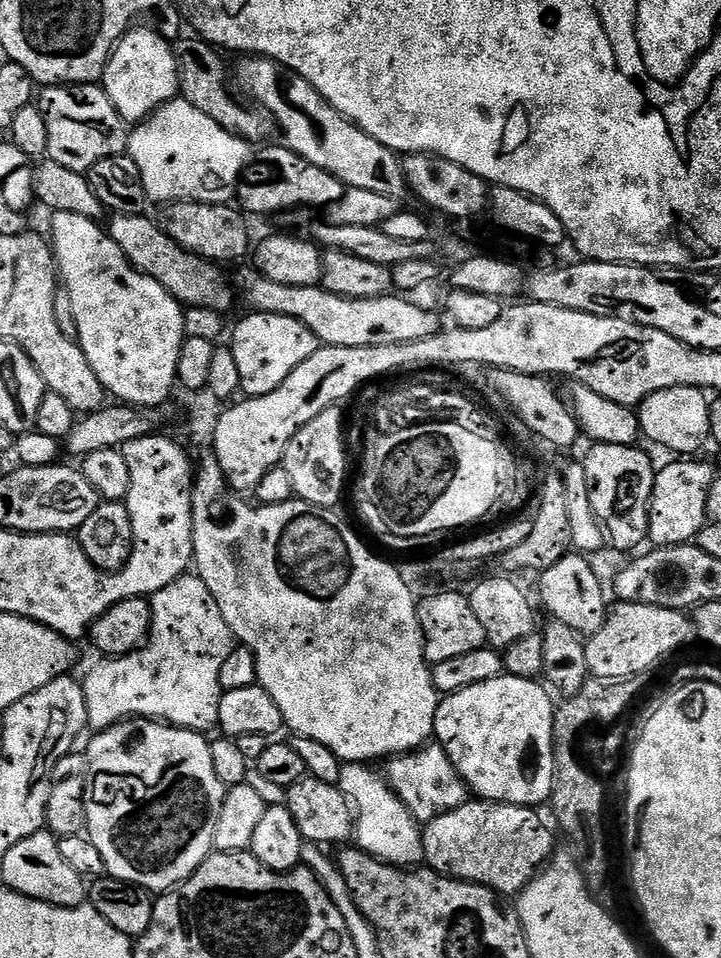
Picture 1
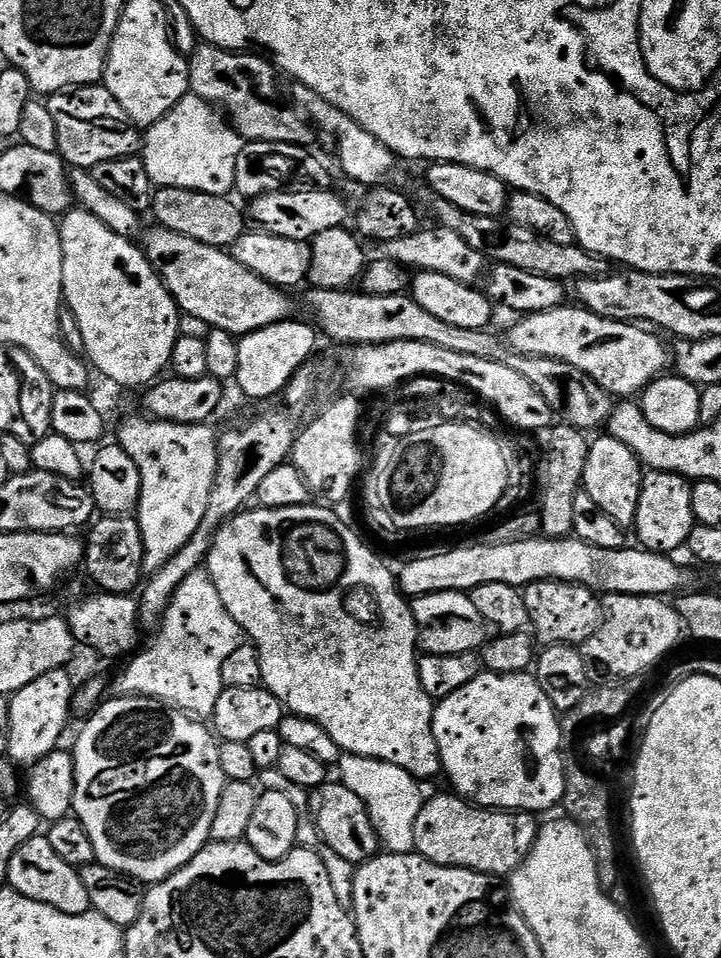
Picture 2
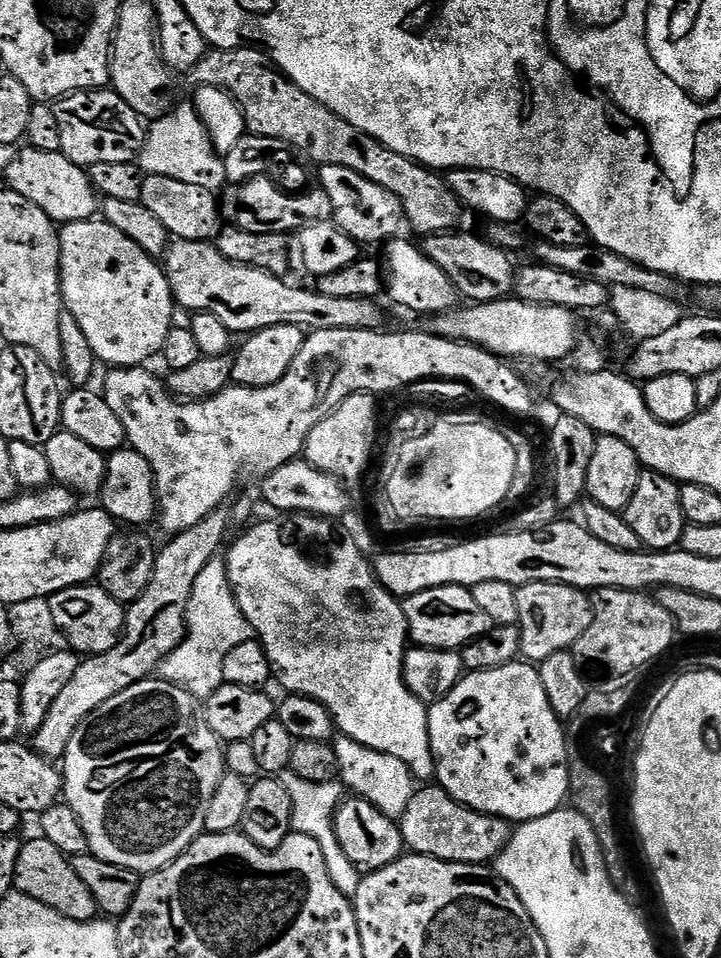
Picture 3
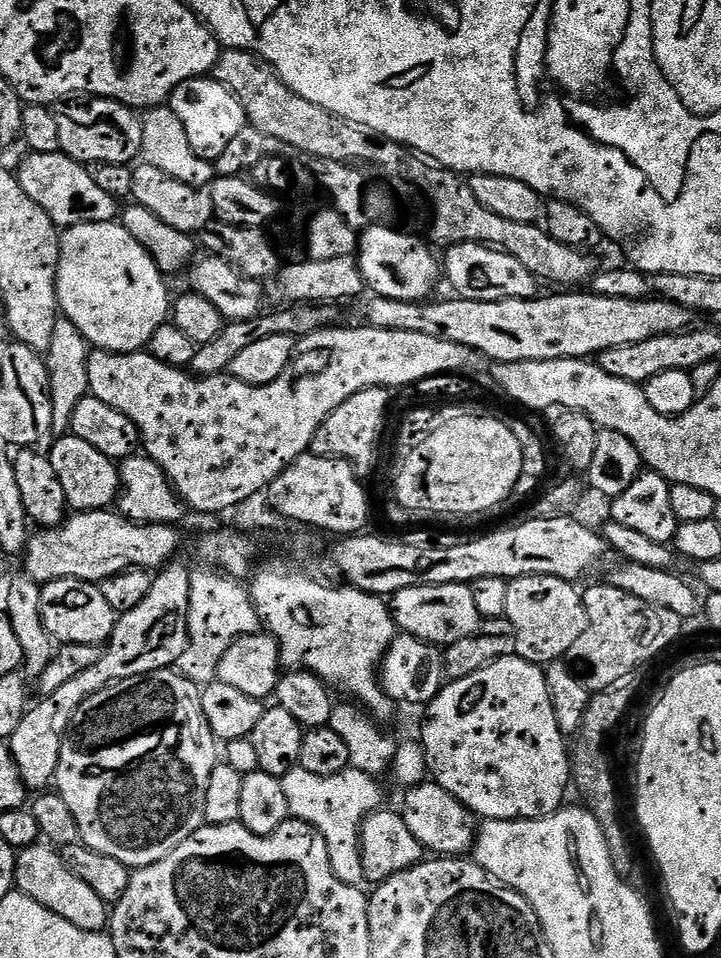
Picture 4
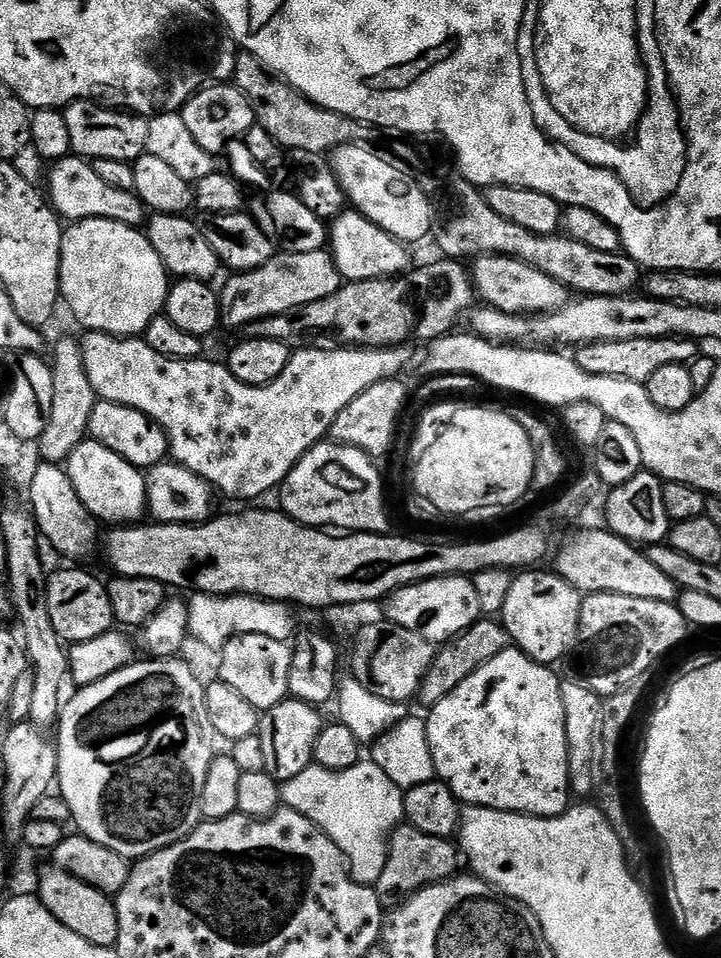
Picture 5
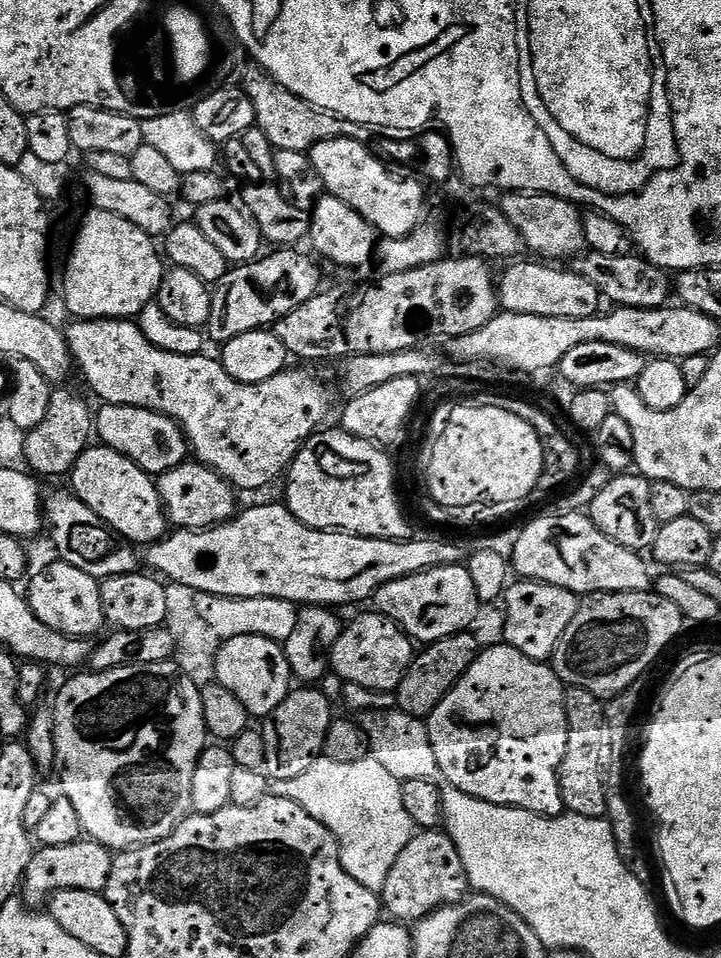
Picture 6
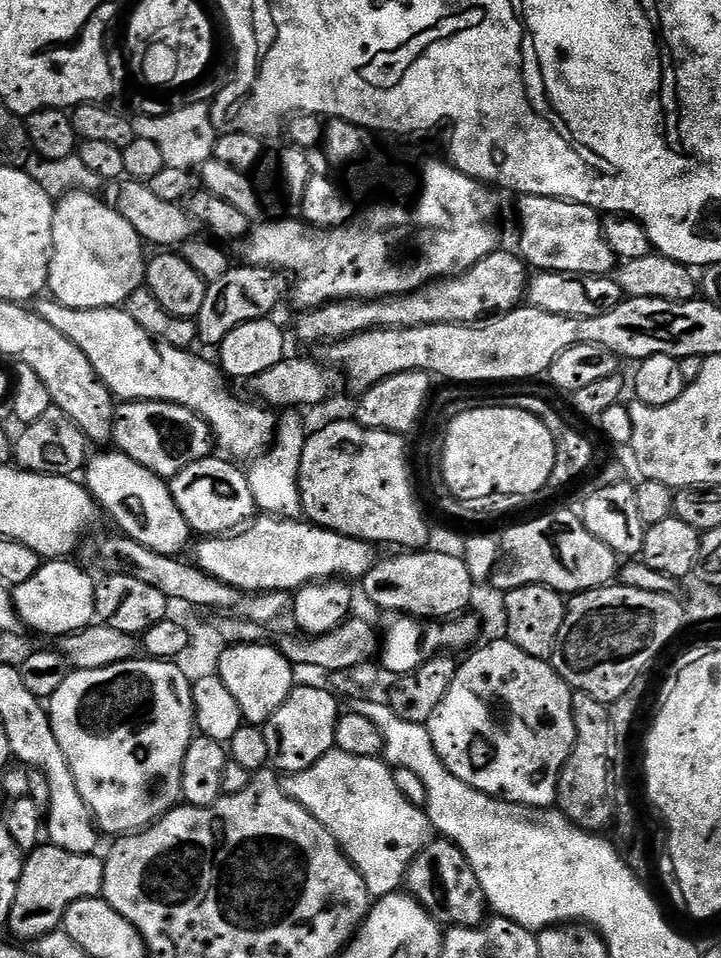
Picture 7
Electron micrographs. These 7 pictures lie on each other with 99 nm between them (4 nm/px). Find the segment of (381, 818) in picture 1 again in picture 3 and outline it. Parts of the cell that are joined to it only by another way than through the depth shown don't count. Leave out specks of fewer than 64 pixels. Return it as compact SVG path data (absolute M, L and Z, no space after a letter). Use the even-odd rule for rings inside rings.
M343 734L333 739L332 745L338 756L341 783L359 799L370 801L380 812L398 820L416 791L416 779L409 767L398 758L382 754L381 751L370 750L369 747L362 746Z

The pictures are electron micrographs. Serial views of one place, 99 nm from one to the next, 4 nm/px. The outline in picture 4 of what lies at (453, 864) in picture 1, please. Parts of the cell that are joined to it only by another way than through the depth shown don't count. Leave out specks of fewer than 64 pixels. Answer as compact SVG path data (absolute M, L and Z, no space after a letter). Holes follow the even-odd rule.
M435 782L414 785L403 793L402 815L410 834L422 842L424 848L440 858L460 858L473 851L478 835L477 817L458 798L454 798Z

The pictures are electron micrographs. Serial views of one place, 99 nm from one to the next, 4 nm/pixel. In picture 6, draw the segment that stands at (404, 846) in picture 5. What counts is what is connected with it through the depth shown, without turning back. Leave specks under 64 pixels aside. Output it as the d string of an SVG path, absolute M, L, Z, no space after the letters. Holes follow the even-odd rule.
M420 830L414 838L410 838L410 843L402 854L398 854L398 859L394 862L394 867L390 870L389 877L386 878L386 886L382 893L382 908L388 912L393 921L403 922L405 925L415 925L416 921L424 920L431 912L437 912L439 908L445 908L451 904L456 904L469 895L470 887L466 874L466 867L462 864L462 857L458 854L458 848L444 830Z

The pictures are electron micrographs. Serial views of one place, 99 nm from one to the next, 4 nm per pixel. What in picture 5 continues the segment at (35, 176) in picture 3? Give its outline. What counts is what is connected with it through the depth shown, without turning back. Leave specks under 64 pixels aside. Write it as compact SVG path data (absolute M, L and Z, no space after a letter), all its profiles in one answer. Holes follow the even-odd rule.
M70 154L64 160L55 161L47 169L47 184L47 199L52 207L56 209L56 215L65 221L75 222L78 220L106 218L114 222L122 222L131 228L140 228L145 223L146 209L135 192L117 190L115 186L110 186L103 178L98 178L98 174L87 159L75 154Z

